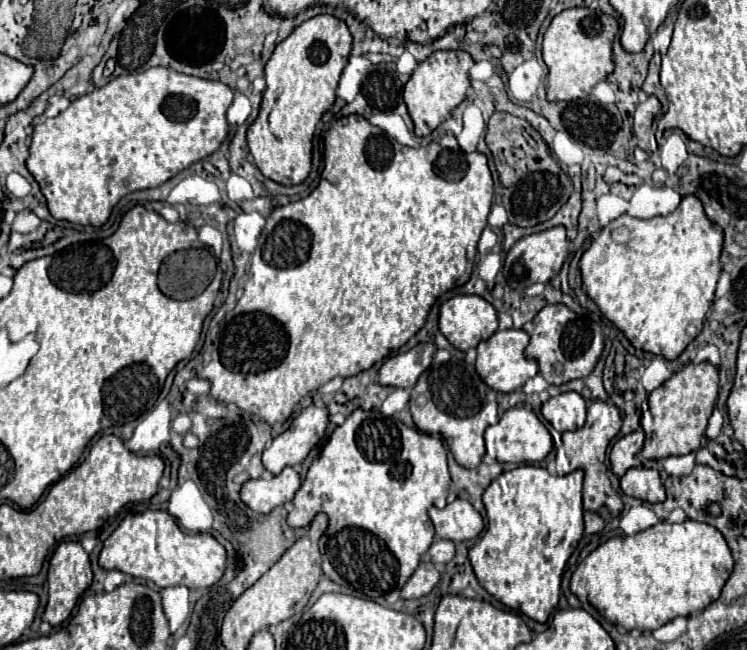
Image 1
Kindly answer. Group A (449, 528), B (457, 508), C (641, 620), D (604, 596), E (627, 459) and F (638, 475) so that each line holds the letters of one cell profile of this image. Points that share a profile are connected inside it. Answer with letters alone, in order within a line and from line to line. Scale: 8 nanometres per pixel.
A B
C D
E
F

